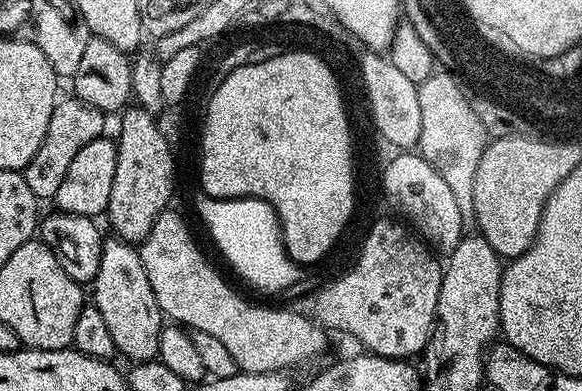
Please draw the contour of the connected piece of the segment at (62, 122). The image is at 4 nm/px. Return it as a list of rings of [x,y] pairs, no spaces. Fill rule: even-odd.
[[[58,98],[57,104],[53,106],[51,121],[47,121],[47,137],[43,137],[43,145],[39,145],[39,153],[35,153],[35,157],[31,157],[31,161],[23,168],[27,185],[39,201],[56,200],[59,185],[63,185],[63,180],[67,178],[67,169],[71,169],[71,161],[79,157],[79,149],[83,149],[83,145],[91,145],[91,141],[102,138],[106,134],[106,112],[84,103],[82,99],[68,98]]]

